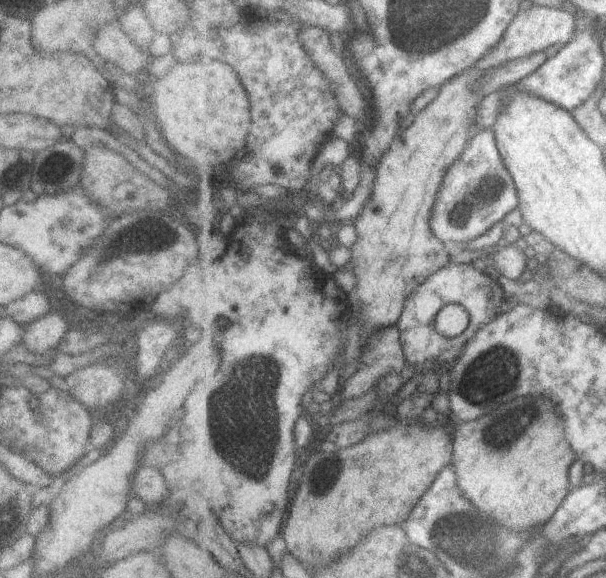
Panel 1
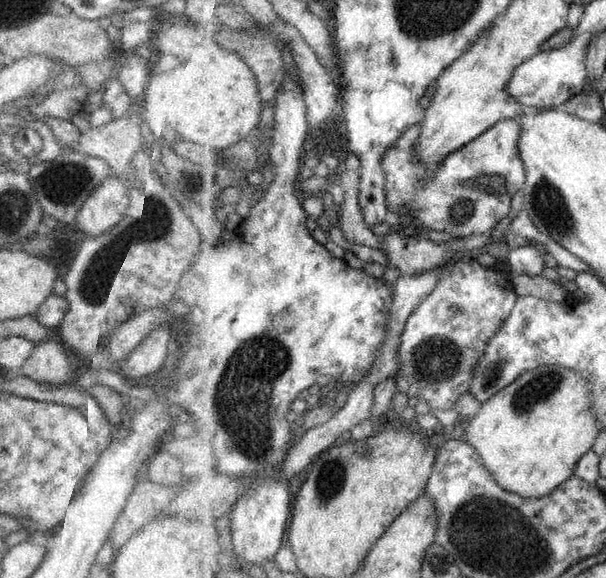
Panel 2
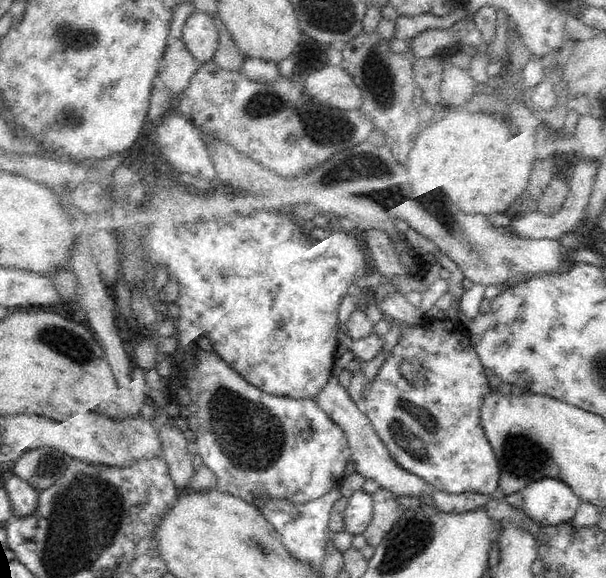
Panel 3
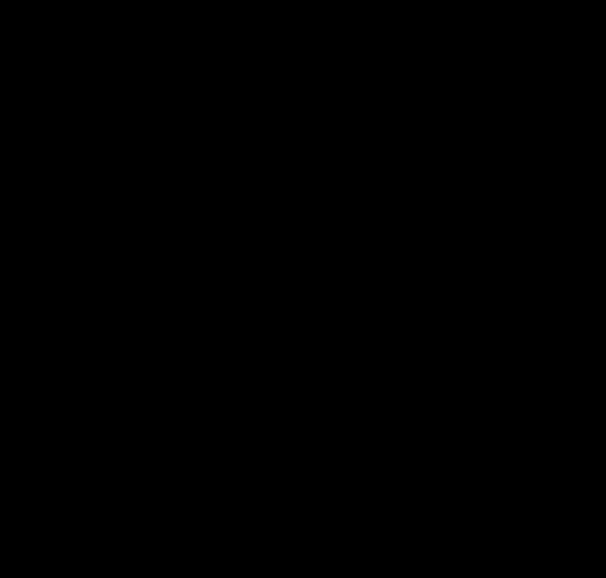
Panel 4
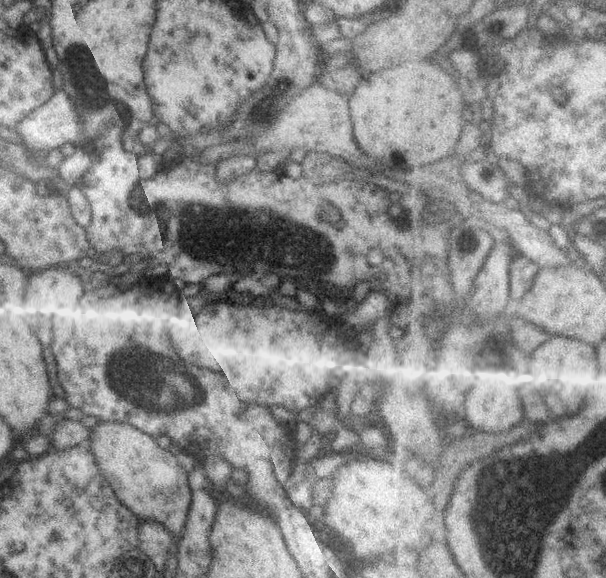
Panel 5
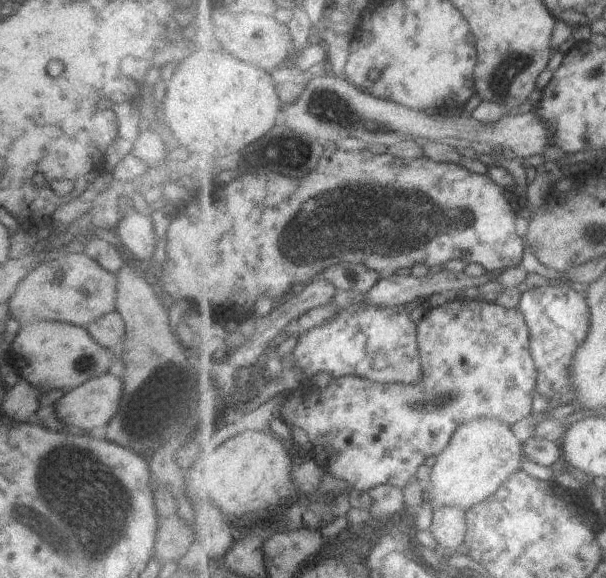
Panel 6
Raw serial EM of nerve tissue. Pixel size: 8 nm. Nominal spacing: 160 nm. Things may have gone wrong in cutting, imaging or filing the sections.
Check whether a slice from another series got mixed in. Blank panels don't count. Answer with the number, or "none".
none

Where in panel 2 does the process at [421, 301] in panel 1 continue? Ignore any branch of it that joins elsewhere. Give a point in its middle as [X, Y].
[445, 340]

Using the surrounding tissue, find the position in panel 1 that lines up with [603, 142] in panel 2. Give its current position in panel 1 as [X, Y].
[600, 153]

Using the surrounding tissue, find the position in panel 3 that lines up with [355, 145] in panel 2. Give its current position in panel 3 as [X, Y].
[454, 310]

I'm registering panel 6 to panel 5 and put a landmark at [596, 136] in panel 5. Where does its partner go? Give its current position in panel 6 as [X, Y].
[23, 122]

